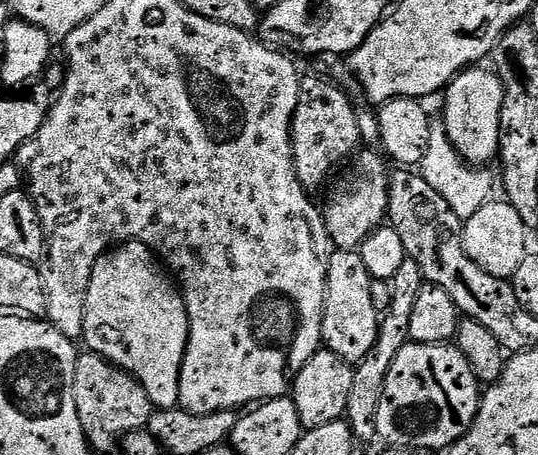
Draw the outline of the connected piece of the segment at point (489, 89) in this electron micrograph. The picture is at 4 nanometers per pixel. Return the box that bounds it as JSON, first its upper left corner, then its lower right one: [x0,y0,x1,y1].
[444,65,504,165]

